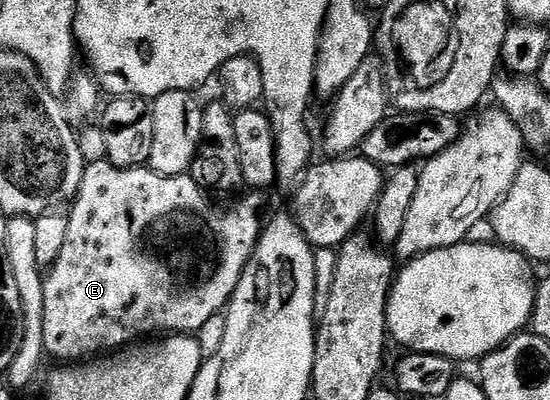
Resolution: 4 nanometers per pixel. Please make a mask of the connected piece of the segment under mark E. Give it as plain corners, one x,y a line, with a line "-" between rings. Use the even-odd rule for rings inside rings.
107,160
88,163
85,167
83,184
71,203
73,211
68,211
67,214
69,220
67,240
59,251
58,259
48,267
47,273
44,275
43,344
46,355
50,359
58,358
56,361
61,364
77,364
82,360
93,360
98,356
116,352
126,344
133,344
138,340
148,339
150,336
196,335
198,333
196,330
203,329
217,313
220,315
228,307
247,264
253,259
257,242
261,239
263,231
263,221
261,222
262,195
257,192
249,192
246,195
246,198
238,206
233,206
230,210
216,210
209,203
210,195
202,190
199,184
195,184
193,178
184,174
163,176
148,168
124,170
123,168
115,168

